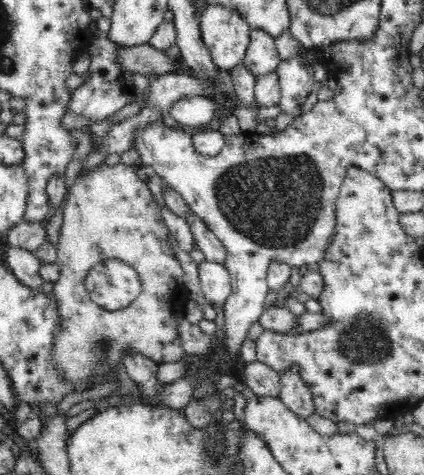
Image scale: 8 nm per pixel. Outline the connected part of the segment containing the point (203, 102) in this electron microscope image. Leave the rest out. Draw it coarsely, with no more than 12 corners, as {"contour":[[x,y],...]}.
{"contour":[[208,96],[174,102],[171,118],[201,128],[216,118]]}

